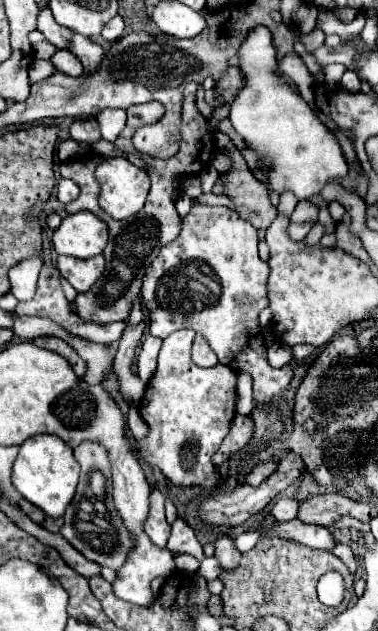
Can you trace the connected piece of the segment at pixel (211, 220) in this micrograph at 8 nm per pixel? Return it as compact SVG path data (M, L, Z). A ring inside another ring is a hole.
M193 205L189 215L183 217L181 233L175 241L167 243L157 259L149 265L143 277L143 301L149 309L149 331L153 337L169 337L179 329L193 329L203 335L211 349L217 353L219 363L229 365L233 371L249 371L253 375L253 399L257 403L269 403L279 391L283 391L293 371L289 365L275 369L267 363L267 349L259 329L259 313L267 307L267 277L269 265L261 261L257 253L257 229L239 219L239 215L229 207L209 207L209 205Z

